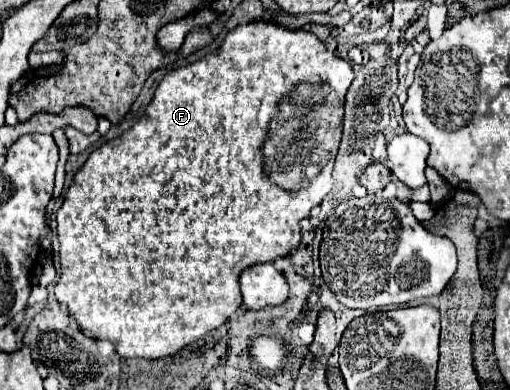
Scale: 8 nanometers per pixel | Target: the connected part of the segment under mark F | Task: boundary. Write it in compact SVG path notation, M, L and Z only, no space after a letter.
M256 21L256 23L240 25L240 27L236 27L234 31L230 31L230 33L226 35L224 43L220 45L220 49L216 49L216 51L210 53L208 57L204 57L204 59L200 59L200 61L196 61L196 63L192 63L192 65L186 65L186 67L180 67L180 69L170 71L170 73L162 79L162 83L158 85L158 89L156 89L156 93L154 93L154 99L152 99L152 103L146 107L142 119L140 119L134 127L130 127L126 133L122 133L120 137L116 137L116 139L104 143L104 145L98 147L98 149L94 149L94 151L90 153L86 165L82 165L82 169L74 175L74 181L72 181L70 189L68 189L68 193L64 195L64 203L62 203L62 207L58 209L58 215L56 215L56 221L58 221L58 239L60 239L60 265L62 265L62 275L60 275L60 281L56 283L56 299L68 307L68 311L70 311L72 317L80 323L80 327L86 329L86 331L90 331L92 337L112 341L116 353L118 353L120 357L124 357L124 359L126 359L126 357L142 357L142 359L160 359L160 357L170 357L170 355L178 353L180 349L184 349L186 345L194 343L196 339L204 337L208 331L214 331L214 329L218 329L220 325L224 325L224 323L230 319L230 315L232 315L232 313L242 305L240 283L238 283L240 273L242 273L246 267L252 267L252 265L258 265L258 263L272 263L274 259L278 259L278 257L286 257L288 253L292 253L292 251L300 245L300 221L306 219L306 217L308 217L308 211L310 211L312 207L320 205L322 199L324 199L324 197L330 193L330 189L332 189L332 181L330 181L332 177L320 177L320 181L312 181L312 185L308 185L308 189L300 189L300 193L284 193L284 189L276 189L276 185L272 185L272 181L268 181L268 177L264 177L264 171L260 171L260 167L264 167L264 153L260 153L260 141L264 141L266 135L268 135L266 129L268 129L268 123L272 121L272 113L276 115L276 111L268 111L268 105L270 105L268 101L276 101L276 107L278 107L278 105L280 105L280 97L286 95L286 93L290 93L290 85L298 85L298 83L308 83L308 85L326 85L328 89L312 89L312 91L316 93L316 99L320 99L320 101L344 101L344 95L346 95L346 91L348 91L352 79L354 79L352 65L350 65L348 61L344 61L342 57L338 57L336 53L328 51L326 45L324 45L324 43L322 43L314 33L308 33L308 31L304 31L304 29L290 31L290 29L284 29L284 27L274 25L272 21Z

